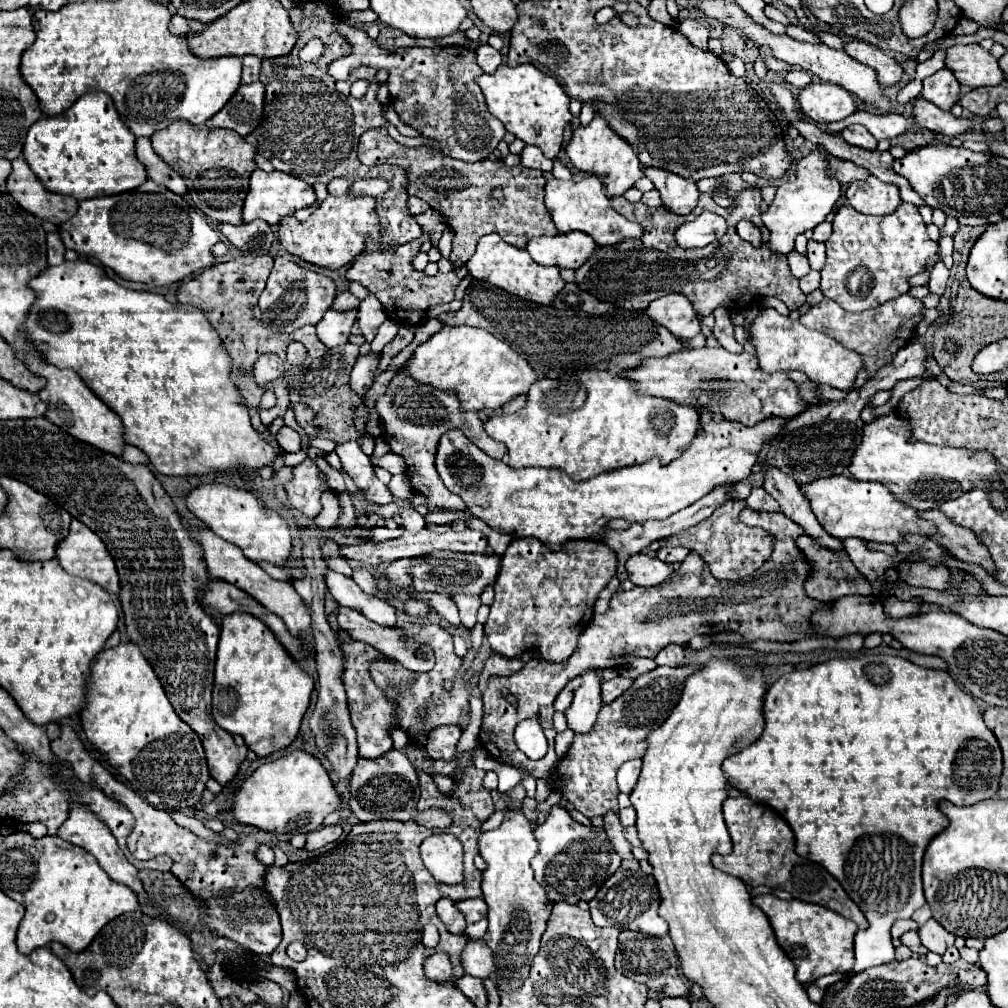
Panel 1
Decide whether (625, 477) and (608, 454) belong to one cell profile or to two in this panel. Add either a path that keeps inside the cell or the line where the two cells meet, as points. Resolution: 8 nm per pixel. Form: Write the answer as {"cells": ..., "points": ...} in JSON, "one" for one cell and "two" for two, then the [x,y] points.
{"cells":"two","points":[[580,482],[605,471],[620,469],[624,466],[644,464],[644,462],[649,462],[655,457],[658,457],[661,461]]}

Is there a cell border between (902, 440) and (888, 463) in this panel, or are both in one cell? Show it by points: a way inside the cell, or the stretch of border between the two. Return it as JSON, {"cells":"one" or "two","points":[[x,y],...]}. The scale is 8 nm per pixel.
{"cells":"one","points":[[896,451]]}

